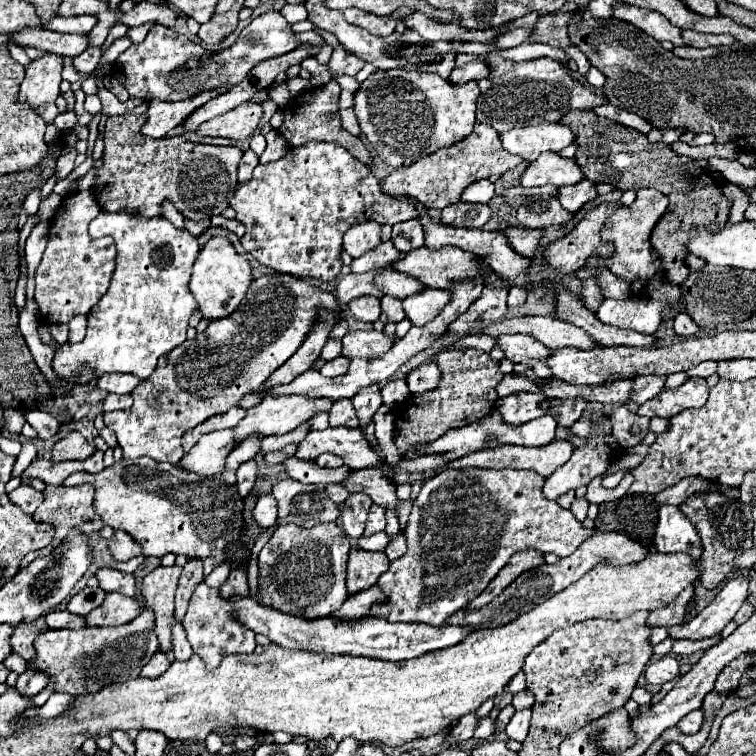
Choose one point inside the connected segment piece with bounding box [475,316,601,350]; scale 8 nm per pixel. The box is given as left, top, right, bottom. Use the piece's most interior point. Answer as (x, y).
(555, 334)

